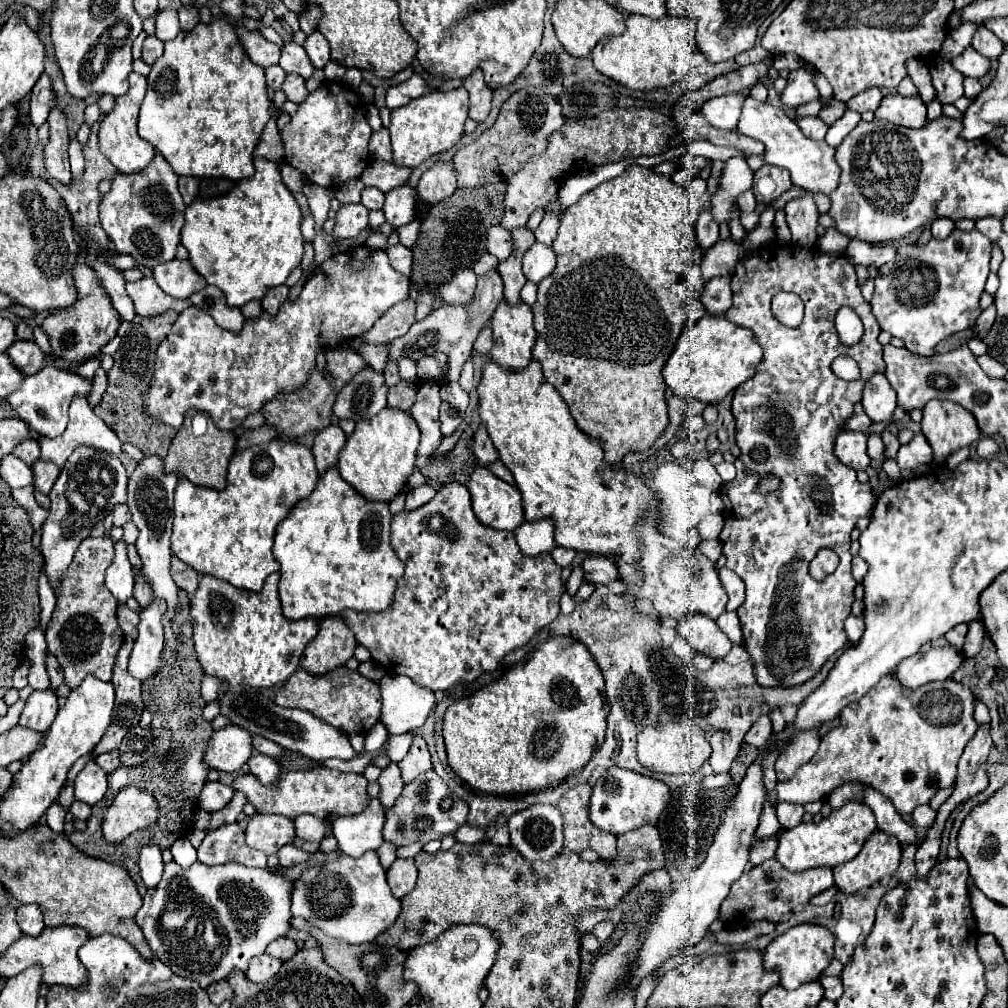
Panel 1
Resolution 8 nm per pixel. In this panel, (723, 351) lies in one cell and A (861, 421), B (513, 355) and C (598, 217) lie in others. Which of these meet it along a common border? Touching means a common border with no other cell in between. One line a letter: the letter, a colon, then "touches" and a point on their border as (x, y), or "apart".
A: apart
B: apart
C: touches (671, 353)

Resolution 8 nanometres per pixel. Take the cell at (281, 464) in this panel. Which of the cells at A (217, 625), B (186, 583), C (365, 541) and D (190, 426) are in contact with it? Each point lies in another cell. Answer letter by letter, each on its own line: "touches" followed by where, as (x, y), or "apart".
A: touches (239, 587)
B: touches (188, 565)
C: touches (284, 519)
D: touches (211, 487)

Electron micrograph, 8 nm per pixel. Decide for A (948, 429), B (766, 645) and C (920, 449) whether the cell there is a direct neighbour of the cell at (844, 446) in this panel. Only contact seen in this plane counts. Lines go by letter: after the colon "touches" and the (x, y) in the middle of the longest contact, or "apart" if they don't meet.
A: apart
B: touches (836, 455)
C: apart

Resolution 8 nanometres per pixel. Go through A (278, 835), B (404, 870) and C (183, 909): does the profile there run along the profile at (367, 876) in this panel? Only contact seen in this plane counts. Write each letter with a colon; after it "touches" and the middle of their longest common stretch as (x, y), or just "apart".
A: apart
B: touches (389, 887)
C: touches (291, 898)

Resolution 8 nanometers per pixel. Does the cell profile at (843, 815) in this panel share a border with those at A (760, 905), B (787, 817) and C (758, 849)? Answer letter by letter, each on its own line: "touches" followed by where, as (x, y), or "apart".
A: touches (803, 869)
B: touches (792, 827)
C: touches (776, 846)

